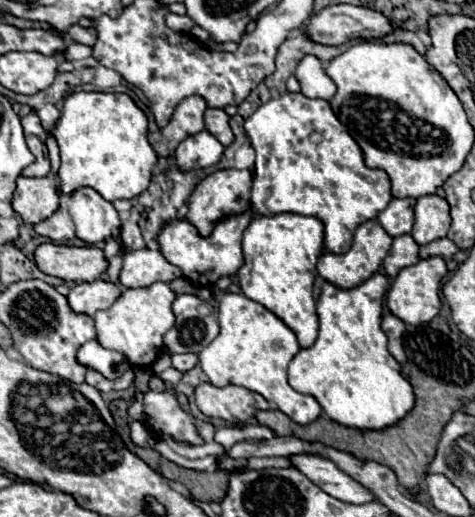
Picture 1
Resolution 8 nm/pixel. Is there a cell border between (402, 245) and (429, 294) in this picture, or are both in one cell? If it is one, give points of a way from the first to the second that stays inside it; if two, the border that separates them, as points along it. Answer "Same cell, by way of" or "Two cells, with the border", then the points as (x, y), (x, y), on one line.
Two cells, with the border (395, 278), (403, 268), (413, 266), (420, 259)

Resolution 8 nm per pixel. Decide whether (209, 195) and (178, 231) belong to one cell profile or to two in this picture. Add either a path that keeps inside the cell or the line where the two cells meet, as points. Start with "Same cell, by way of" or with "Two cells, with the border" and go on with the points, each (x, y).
Two cells, with the border (184, 219), (195, 226), (202, 237), (209, 237), (214, 227), (221, 220), (243, 214), (243, 212), (251, 208)

